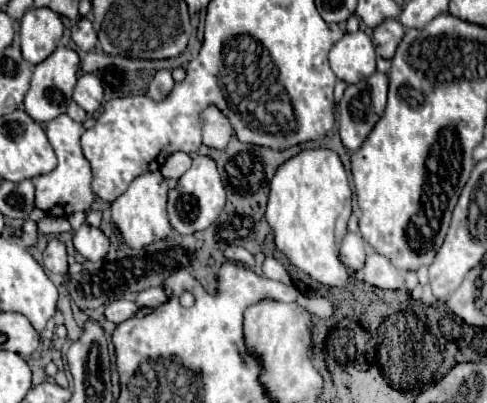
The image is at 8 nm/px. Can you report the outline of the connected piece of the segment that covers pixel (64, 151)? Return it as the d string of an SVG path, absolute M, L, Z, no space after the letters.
M59 115L57 119L49 121L45 125L45 129L47 129L47 139L49 139L59 163L51 173L33 179L35 207L39 207L41 211L55 215L55 217L69 217L75 211L87 213L95 201L95 195L91 189L91 167L79 145L79 137L83 135L85 127L81 123L75 123L69 115Z

